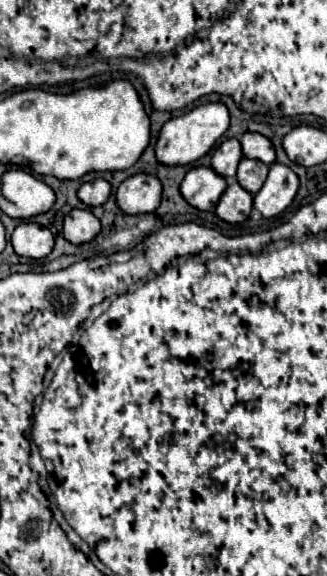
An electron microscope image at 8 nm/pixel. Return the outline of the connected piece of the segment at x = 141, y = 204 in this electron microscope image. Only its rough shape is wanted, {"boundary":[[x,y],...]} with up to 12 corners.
{"boundary":[[135,174],[117,188],[125,214],[153,212],[163,186],[157,176]]}

